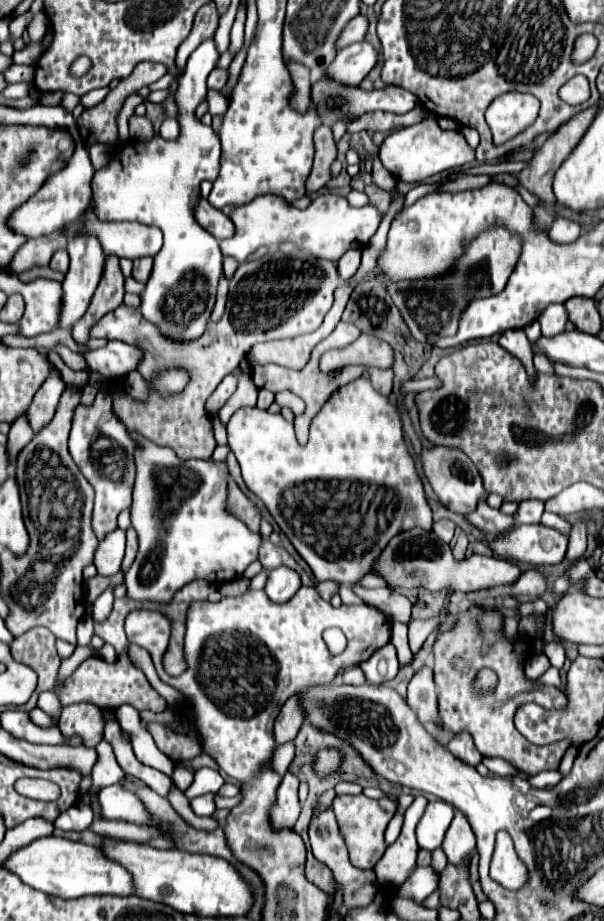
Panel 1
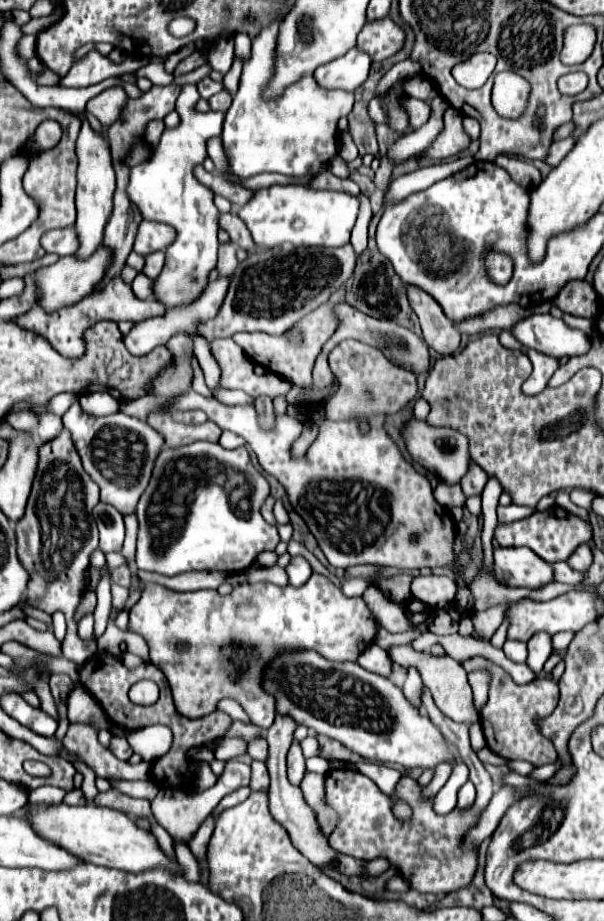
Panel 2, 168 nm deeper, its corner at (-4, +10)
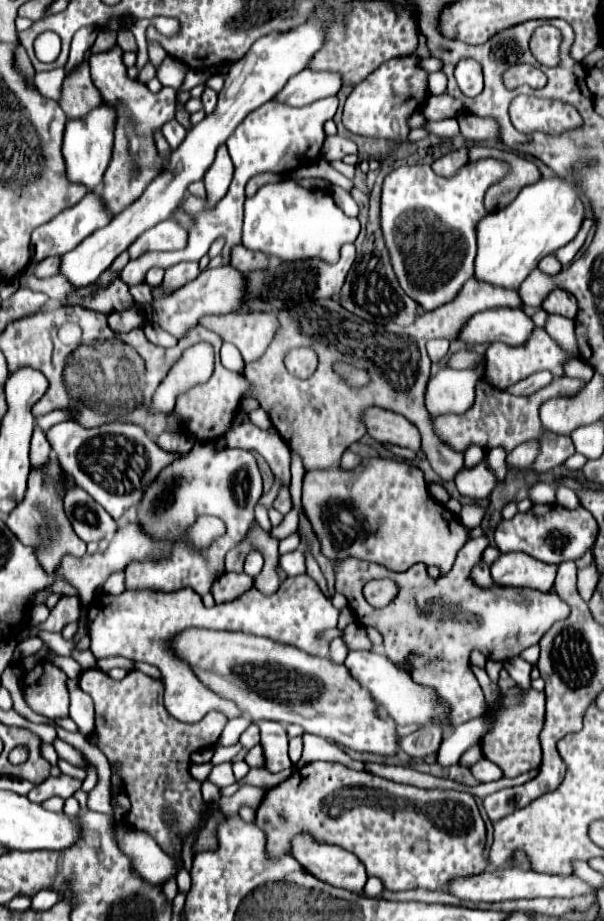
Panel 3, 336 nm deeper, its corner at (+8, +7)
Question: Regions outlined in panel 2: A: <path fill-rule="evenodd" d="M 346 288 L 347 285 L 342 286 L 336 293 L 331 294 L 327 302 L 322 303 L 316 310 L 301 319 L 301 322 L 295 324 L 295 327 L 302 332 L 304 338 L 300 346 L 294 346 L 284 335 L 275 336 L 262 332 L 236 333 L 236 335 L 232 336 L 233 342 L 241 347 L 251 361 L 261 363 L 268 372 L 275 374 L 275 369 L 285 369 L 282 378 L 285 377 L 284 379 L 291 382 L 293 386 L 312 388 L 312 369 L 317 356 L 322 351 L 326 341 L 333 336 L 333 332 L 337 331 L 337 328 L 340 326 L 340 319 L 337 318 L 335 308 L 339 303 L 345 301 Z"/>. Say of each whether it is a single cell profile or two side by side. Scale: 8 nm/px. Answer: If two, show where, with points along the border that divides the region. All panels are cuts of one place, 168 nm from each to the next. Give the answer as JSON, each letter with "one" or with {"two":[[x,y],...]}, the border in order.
{"A":"one"}

